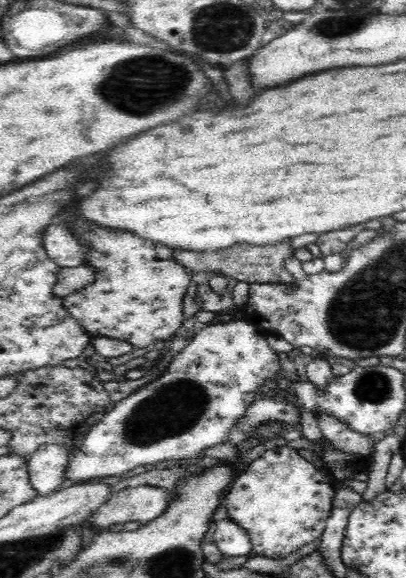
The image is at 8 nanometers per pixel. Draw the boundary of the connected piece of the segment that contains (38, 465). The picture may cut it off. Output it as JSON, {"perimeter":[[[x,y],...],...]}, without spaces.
{"perimeter":[[[44,444],[30,454],[27,458],[27,471],[37,496],[48,496],[62,488],[69,458],[67,444]]]}

